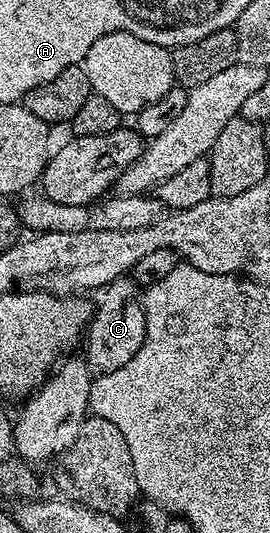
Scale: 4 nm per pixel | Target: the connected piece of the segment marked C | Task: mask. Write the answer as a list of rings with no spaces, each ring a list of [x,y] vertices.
[[[121,277],[110,281],[106,286],[99,288],[95,295],[96,303],[94,299],[90,322],[86,328],[88,345],[82,353],[88,361],[89,371],[93,376],[99,377],[124,367],[126,361],[130,361],[134,353],[138,353],[138,349],[144,344],[146,317],[141,292],[131,278]]]

